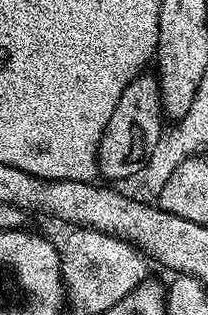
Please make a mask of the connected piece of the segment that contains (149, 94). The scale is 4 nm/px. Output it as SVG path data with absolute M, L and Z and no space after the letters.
M143 72L124 88L98 143L99 175L108 179L105 181L113 182L138 171L164 133L162 120L164 121L164 113L157 77L153 73Z

